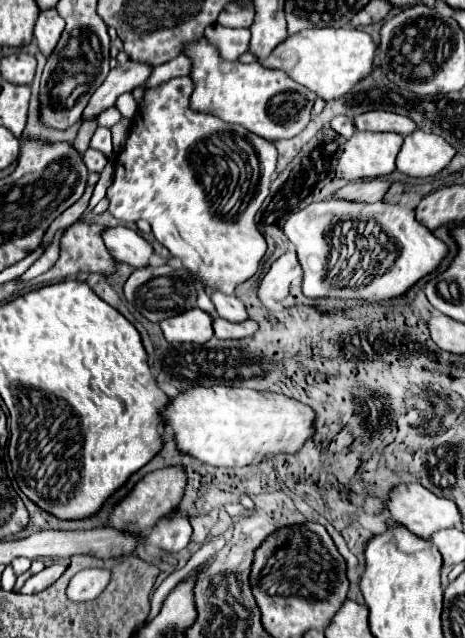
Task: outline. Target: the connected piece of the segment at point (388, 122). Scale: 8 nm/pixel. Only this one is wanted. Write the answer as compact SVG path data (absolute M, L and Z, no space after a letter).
M381 110L355 116L355 128L369 130L369 132L397 132L401 136L407 136L417 130L411 118L405 118L393 112L381 112Z

